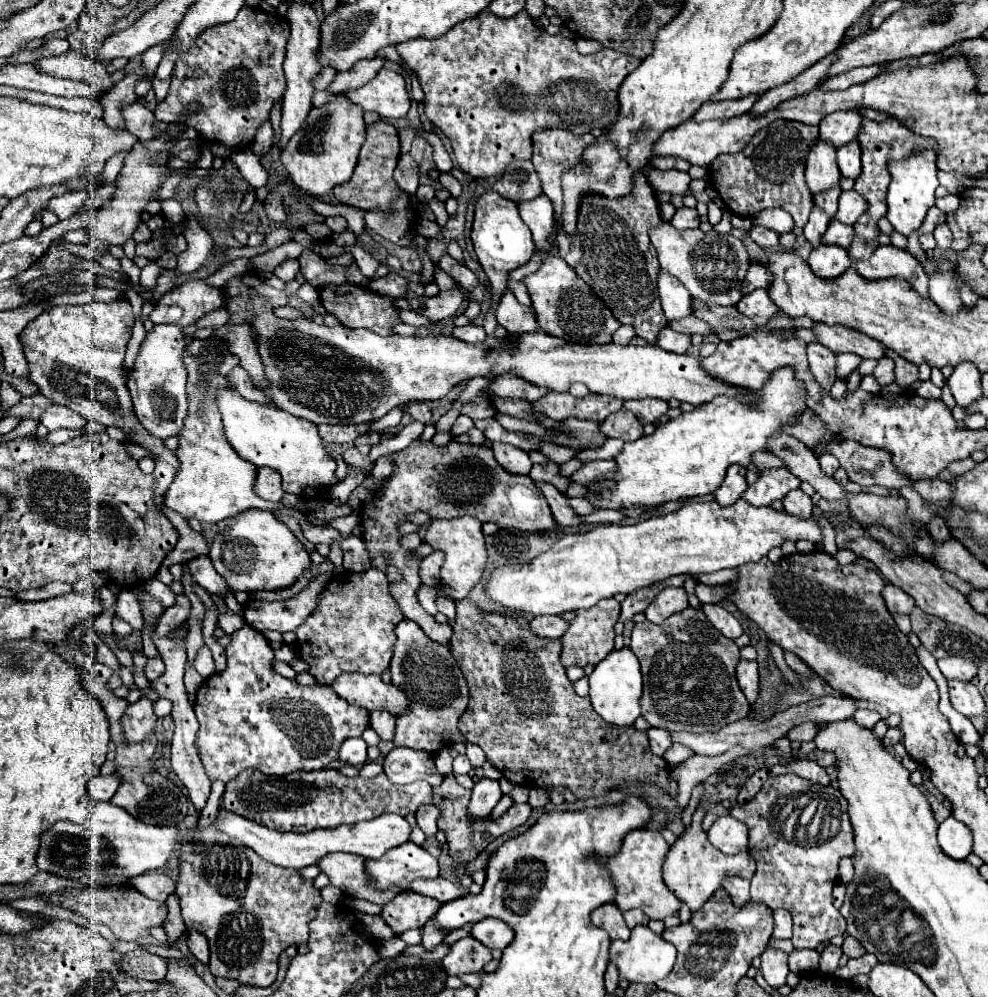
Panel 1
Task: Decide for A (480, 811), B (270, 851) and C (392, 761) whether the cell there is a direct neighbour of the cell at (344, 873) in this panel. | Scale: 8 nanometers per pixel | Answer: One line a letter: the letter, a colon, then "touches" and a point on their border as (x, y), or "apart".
A: apart
B: touches (341, 851)
C: apart

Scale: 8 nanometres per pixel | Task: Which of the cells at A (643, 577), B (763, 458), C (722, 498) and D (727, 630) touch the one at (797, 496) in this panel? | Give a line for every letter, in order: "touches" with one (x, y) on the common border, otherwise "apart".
A: touches (796, 515)
B: apart
C: apart
D: apart

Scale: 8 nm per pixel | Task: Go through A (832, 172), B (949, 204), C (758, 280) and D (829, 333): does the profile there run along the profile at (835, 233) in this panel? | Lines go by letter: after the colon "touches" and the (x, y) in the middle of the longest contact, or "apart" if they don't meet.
A: apart
B: apart
C: apart
D: apart

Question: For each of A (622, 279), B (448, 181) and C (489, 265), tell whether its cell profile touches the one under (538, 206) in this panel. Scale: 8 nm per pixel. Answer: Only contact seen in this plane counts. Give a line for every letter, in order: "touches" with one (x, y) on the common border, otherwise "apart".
A: touches (555, 240)
B: apart
C: touches (527, 226)

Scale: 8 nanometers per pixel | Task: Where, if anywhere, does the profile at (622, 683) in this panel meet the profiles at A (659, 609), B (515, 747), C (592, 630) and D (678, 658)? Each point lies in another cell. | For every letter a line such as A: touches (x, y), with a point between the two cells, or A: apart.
A: apart
B: touches (602, 717)
C: touches (604, 658)
D: touches (641, 678)

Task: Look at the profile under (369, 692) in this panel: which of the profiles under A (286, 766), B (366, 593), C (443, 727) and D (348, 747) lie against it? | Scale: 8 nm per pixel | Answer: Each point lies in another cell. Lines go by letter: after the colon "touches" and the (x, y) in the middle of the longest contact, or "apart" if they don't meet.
A: touches (346, 700)
B: touches (355, 672)
C: touches (404, 695)
D: apart

